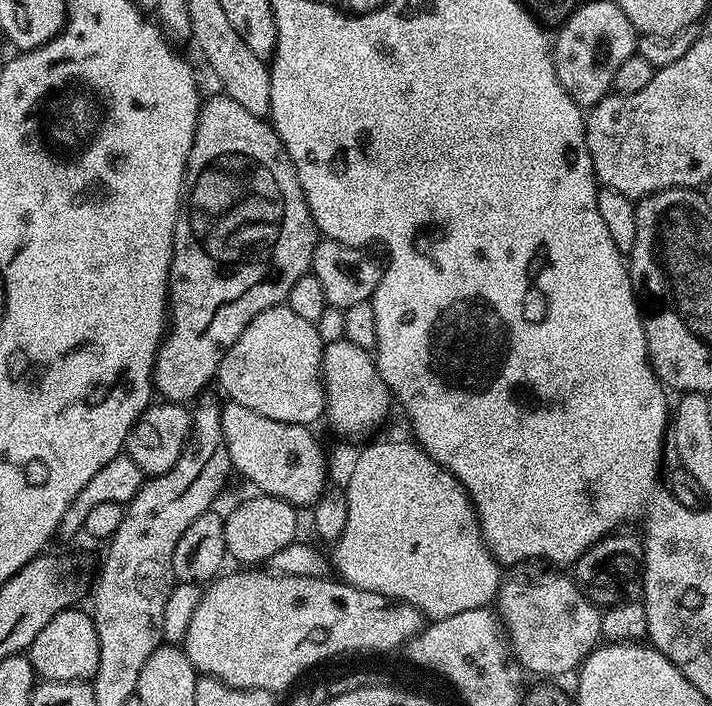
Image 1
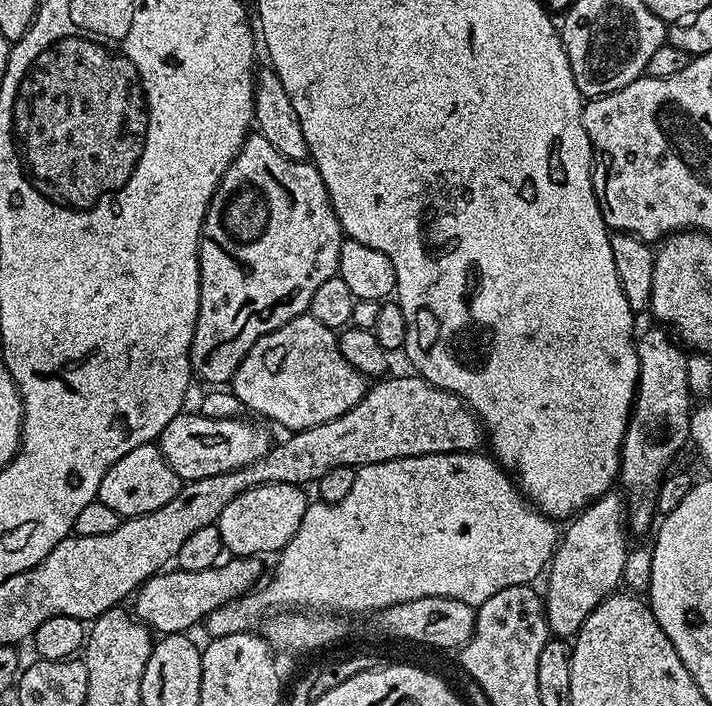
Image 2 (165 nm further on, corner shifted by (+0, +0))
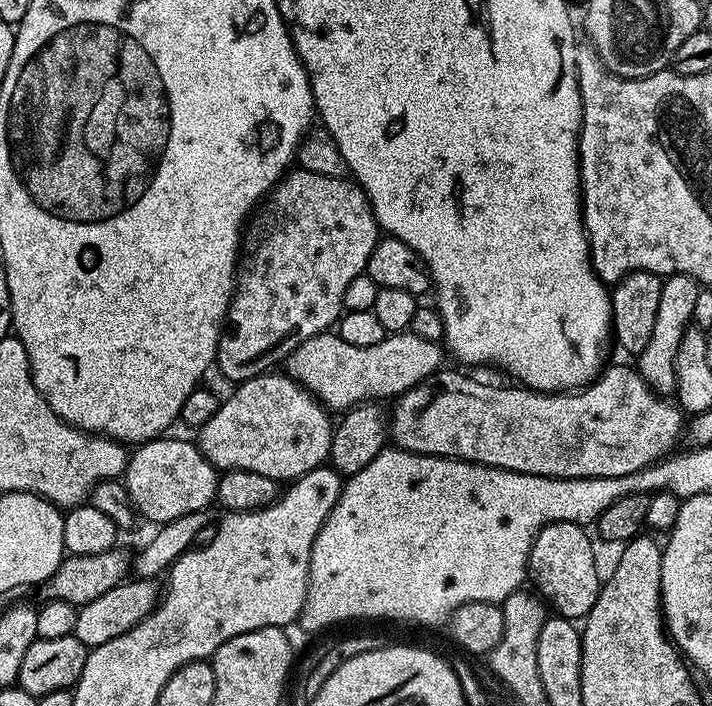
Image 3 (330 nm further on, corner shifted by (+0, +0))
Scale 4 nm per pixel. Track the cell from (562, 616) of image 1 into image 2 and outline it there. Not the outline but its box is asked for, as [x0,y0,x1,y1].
[542,490,630,638]

